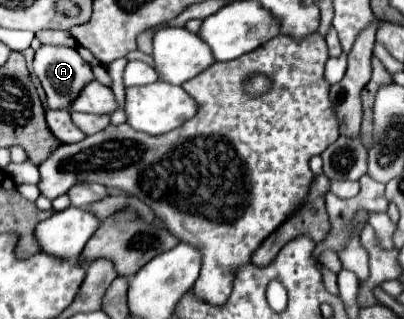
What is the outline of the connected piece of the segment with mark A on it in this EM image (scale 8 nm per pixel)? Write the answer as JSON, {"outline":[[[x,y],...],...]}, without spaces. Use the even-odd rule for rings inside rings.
{"outline":[[[42,45],[34,55],[34,73],[46,91],[50,109],[68,107],[82,85],[94,79],[80,53],[62,45]]]}

